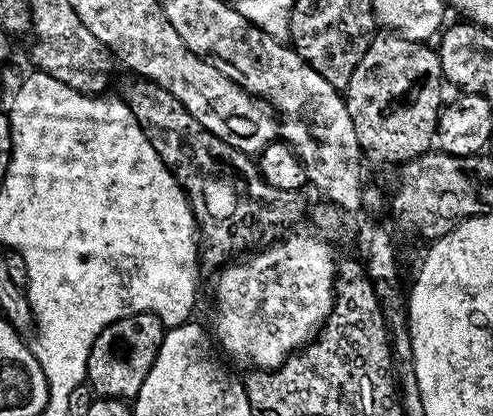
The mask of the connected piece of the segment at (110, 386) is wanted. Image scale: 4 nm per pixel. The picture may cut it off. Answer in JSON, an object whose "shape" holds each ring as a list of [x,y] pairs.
{"shape":[[[136,313],[119,319],[107,327],[95,339],[86,365],[87,384],[97,397],[136,398],[147,371],[159,355],[159,347],[165,338],[166,326],[153,313]]]}

